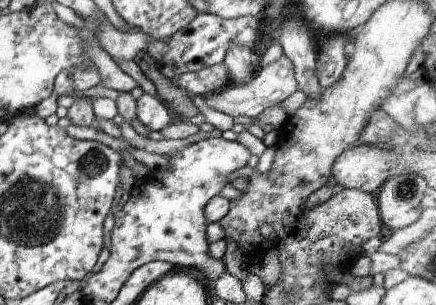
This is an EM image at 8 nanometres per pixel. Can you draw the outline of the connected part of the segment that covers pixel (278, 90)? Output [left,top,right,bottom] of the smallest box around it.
[205,53,299,118]

